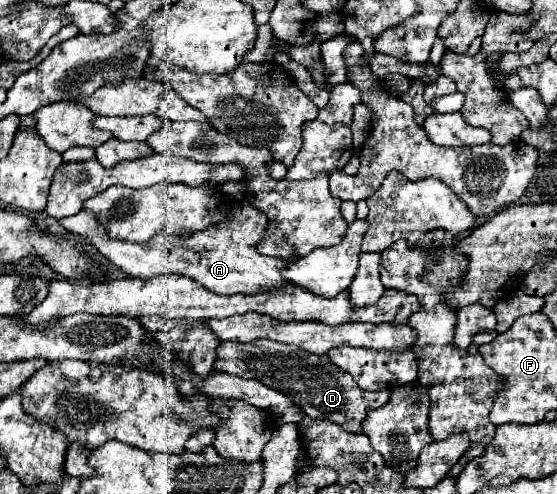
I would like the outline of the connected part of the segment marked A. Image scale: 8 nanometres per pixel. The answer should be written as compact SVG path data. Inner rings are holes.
M240 199L234 203L228 217L224 217L224 223L212 225L204 231L196 231L188 239L182 239L170 231L160 231L160 235L152 237L148 243L142 243L142 245L114 241L114 239L108 239L108 235L104 235L104 229L96 221L96 217L88 211L80 211L78 215L62 219L60 225L66 227L70 233L86 237L88 243L100 249L100 253L106 259L110 259L116 267L120 267L130 277L152 279L152 277L168 275L168 273L186 275L192 281L200 283L202 287L218 295L236 295L236 293L256 295L260 291L284 289L292 283L282 279L282 271L298 259L298 257L282 259L282 257L270 257L270 255L258 253L260 239L266 235L266 229L268 229L268 219L260 209L252 207L246 199Z

